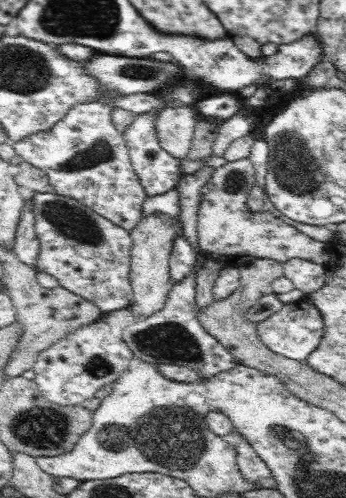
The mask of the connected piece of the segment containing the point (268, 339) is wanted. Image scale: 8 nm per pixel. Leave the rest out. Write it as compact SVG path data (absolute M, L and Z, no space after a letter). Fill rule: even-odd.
M301 299L299 305L293 302L284 304L281 311L263 319L257 324L257 331L263 345L271 351L304 363L306 357L320 344L324 334L324 320L313 302L307 303L307 299Z

